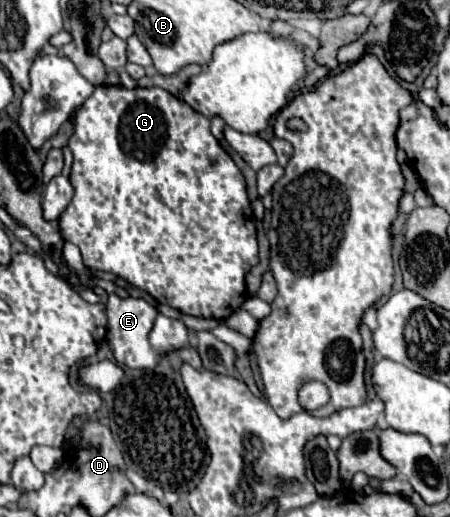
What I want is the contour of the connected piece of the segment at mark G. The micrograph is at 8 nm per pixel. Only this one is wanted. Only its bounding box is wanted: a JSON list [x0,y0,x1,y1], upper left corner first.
[60,86,258,320]

